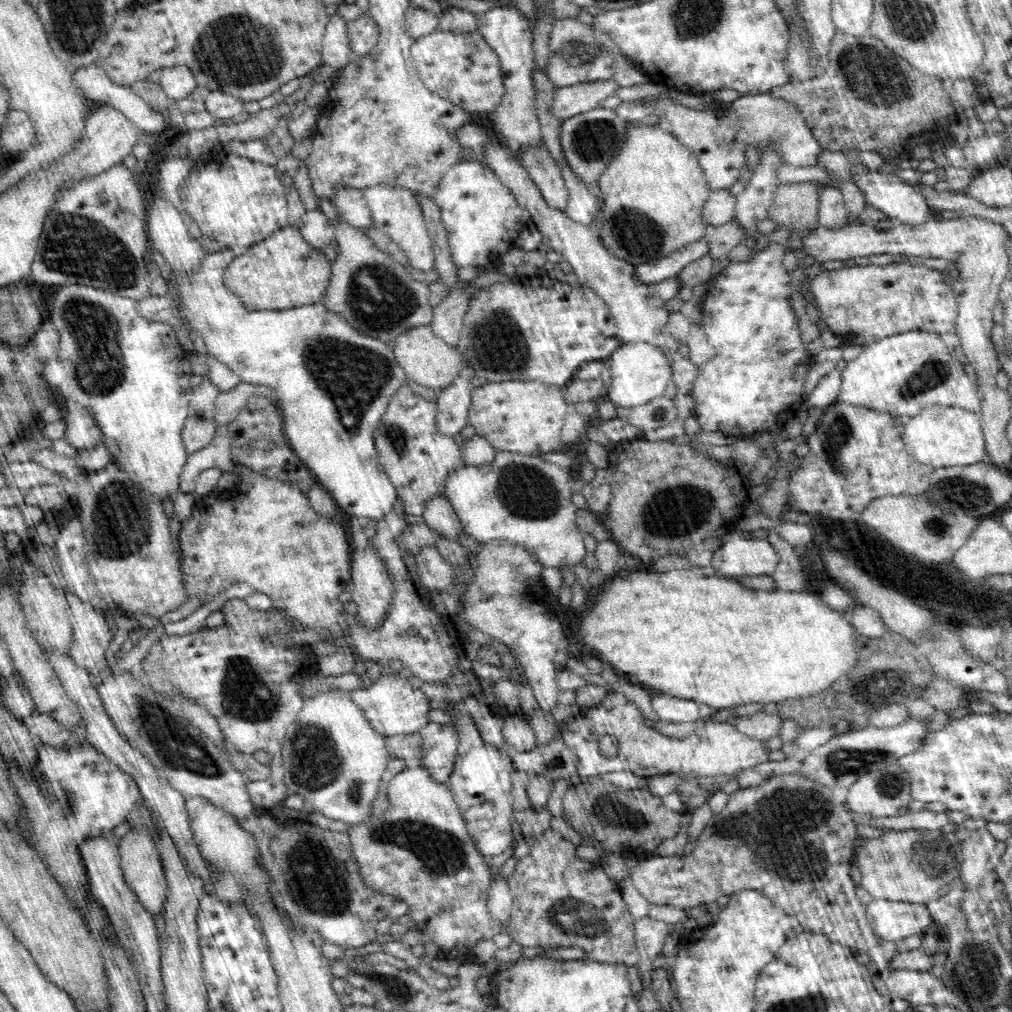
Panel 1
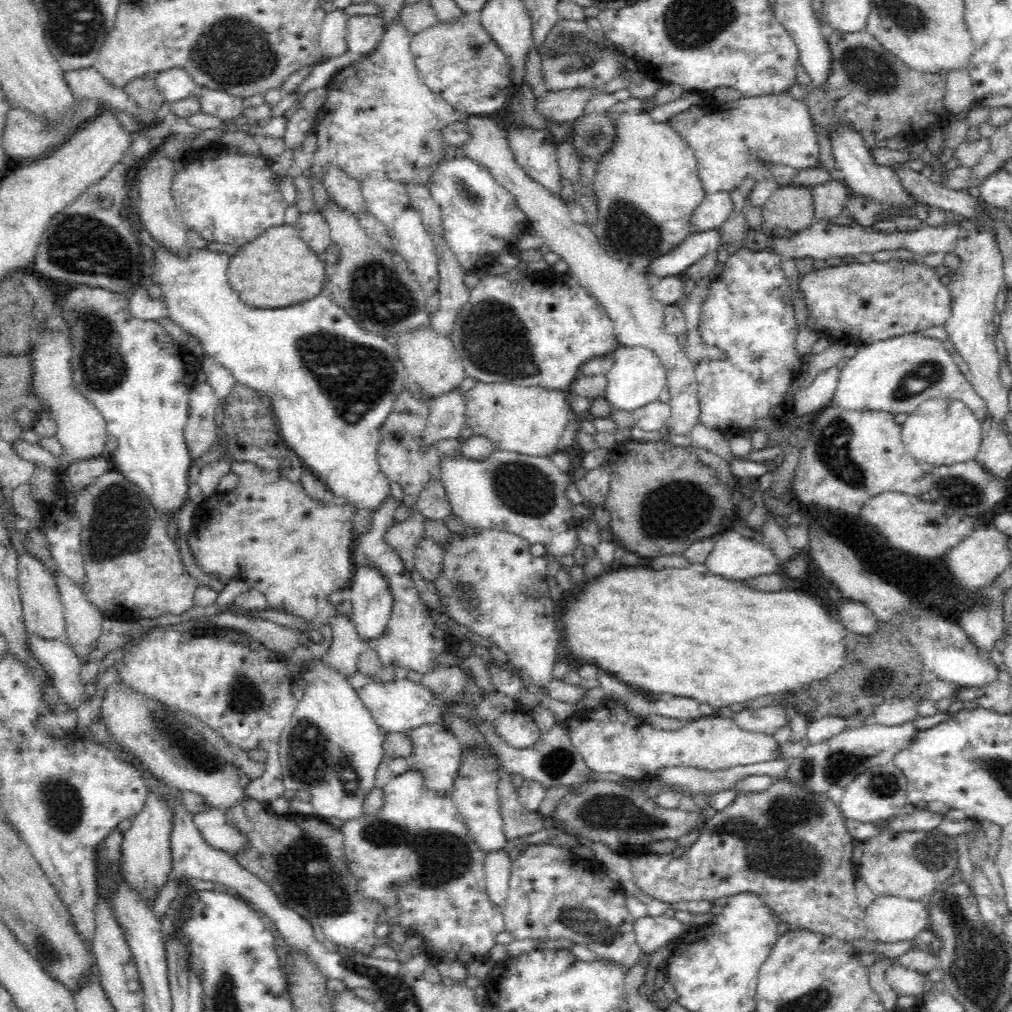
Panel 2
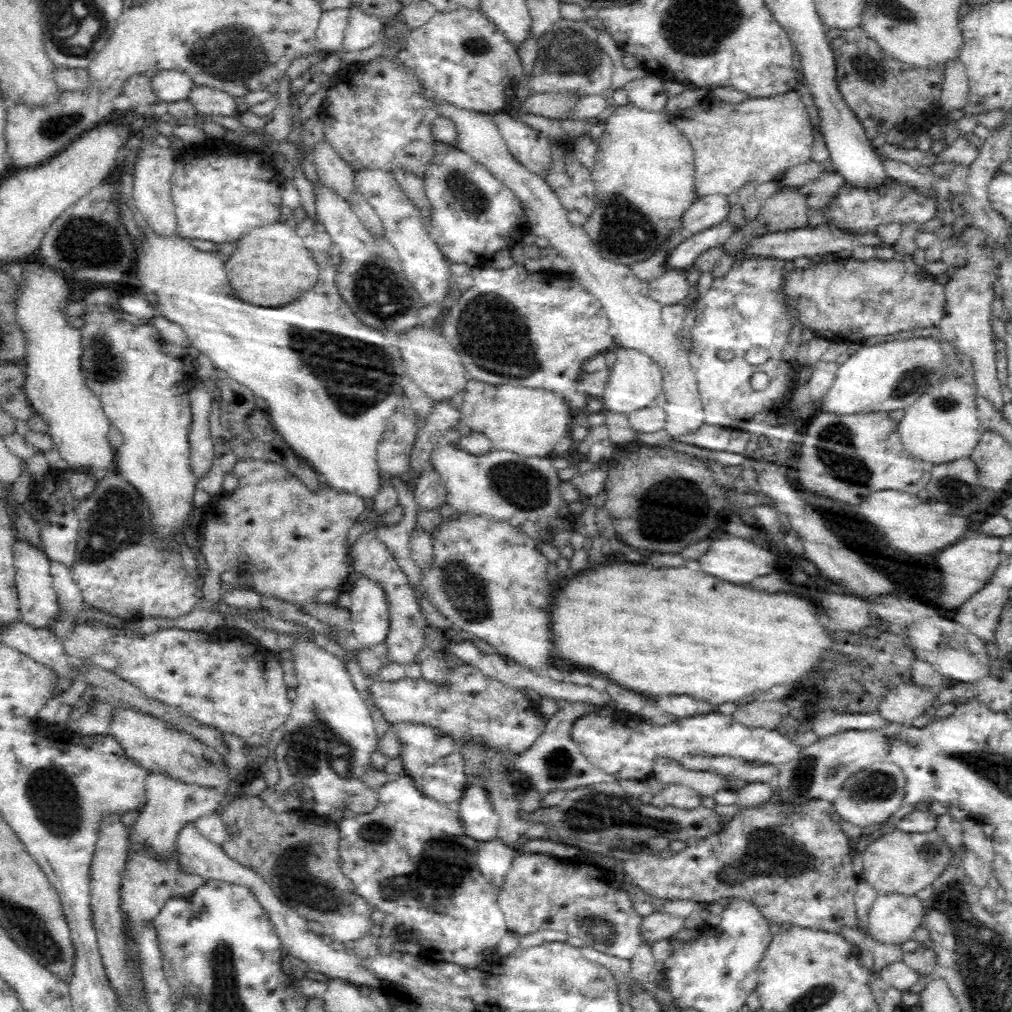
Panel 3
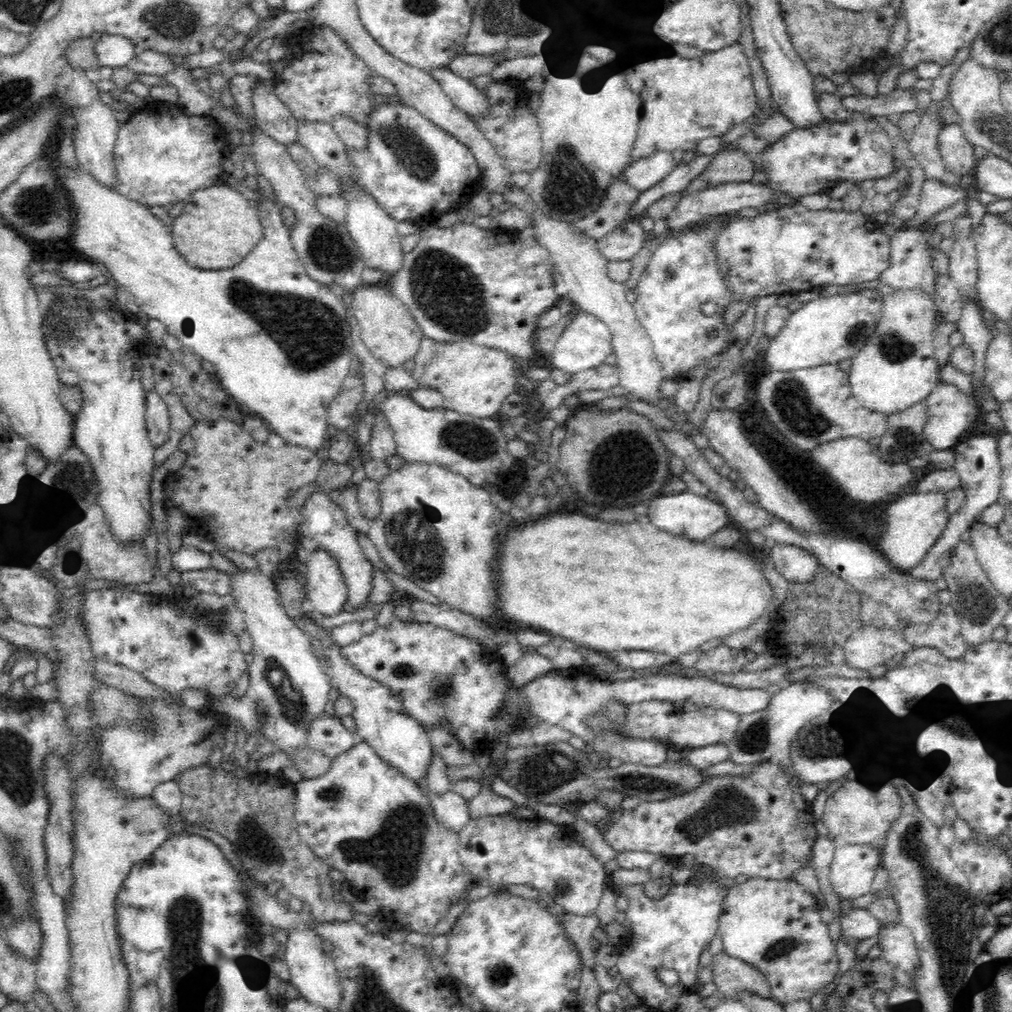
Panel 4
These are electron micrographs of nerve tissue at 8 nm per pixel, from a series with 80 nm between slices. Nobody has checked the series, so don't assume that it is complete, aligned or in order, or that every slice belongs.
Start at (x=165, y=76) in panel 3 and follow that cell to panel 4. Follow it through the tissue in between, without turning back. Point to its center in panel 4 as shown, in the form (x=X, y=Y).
(x=117, y=51)

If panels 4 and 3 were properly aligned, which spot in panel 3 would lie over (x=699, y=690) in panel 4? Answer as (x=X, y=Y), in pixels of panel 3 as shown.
(x=740, y=735)

